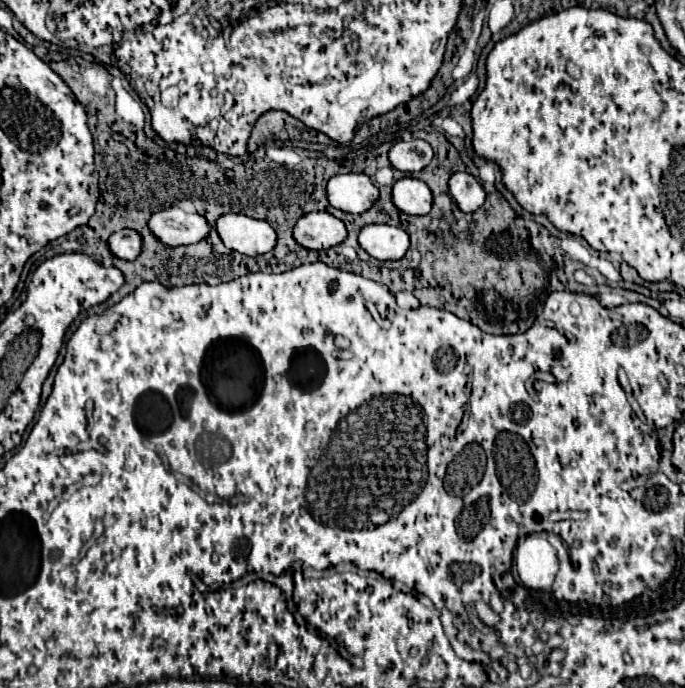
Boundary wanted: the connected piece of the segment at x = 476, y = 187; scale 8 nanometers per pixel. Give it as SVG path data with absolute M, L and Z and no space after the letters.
M454 173L450 177L450 193L464 213L474 213L486 201L482 185L470 173Z

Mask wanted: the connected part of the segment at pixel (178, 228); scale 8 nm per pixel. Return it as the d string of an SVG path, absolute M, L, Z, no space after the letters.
M170 207L152 215L150 229L162 243L178 247L202 241L208 235L210 225L198 213L186 213L180 207Z

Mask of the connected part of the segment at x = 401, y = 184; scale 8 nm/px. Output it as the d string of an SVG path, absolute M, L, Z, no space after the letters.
M404 177L394 183L394 205L408 215L428 215L432 209L432 193L424 181Z

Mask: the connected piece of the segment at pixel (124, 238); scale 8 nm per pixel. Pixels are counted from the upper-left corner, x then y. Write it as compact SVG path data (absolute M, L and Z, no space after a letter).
M122 229L110 237L110 251L120 257L134 261L142 253L142 237L134 229Z

